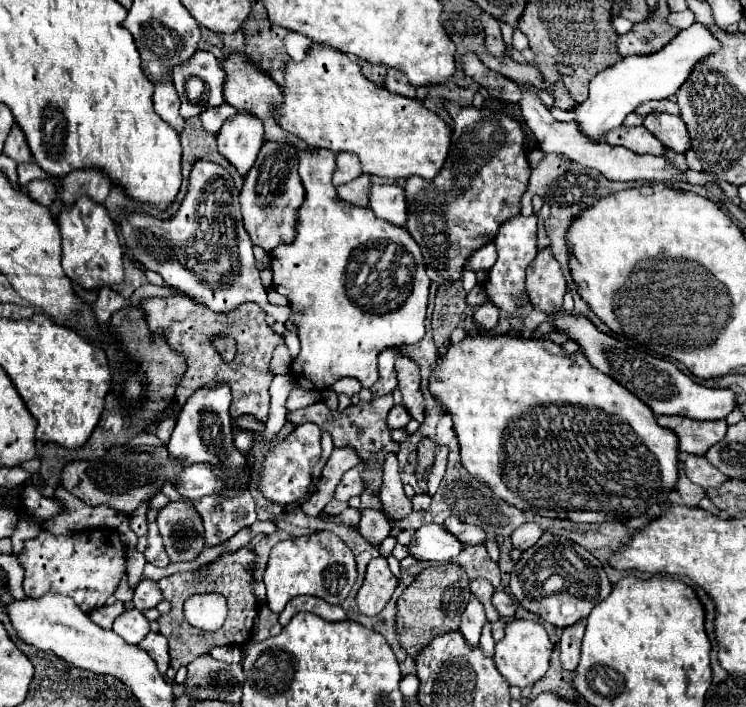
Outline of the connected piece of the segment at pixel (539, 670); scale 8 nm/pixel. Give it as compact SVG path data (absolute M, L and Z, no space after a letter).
M514 619L508 621L504 627L504 639L496 643L496 653L494 653L494 663L502 677L520 689L536 683L538 679L544 677L548 671L548 661L552 655L552 643L548 639L546 629L538 621L524 621L524 619Z

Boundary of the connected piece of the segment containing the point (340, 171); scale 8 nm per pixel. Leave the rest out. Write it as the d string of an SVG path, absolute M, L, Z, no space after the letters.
M338 153L336 155L336 171L334 171L334 177L332 177L332 183L338 187L338 185L344 185L348 181L352 181L354 177L360 177L362 175L362 169L360 169L360 163L358 163L358 157L354 153Z

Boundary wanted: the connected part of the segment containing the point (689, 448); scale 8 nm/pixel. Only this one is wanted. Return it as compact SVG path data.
M658 417L660 427L676 433L678 449L692 455L706 455L706 451L726 435L726 421L696 421L688 417Z

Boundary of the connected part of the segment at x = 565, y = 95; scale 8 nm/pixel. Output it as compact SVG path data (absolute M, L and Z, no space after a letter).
M558 81L556 85L554 85L554 91L550 91L550 95L556 99L556 107L560 107L560 109L574 109L576 107L576 101L570 97L570 93L564 89L564 85L562 85L562 81Z

